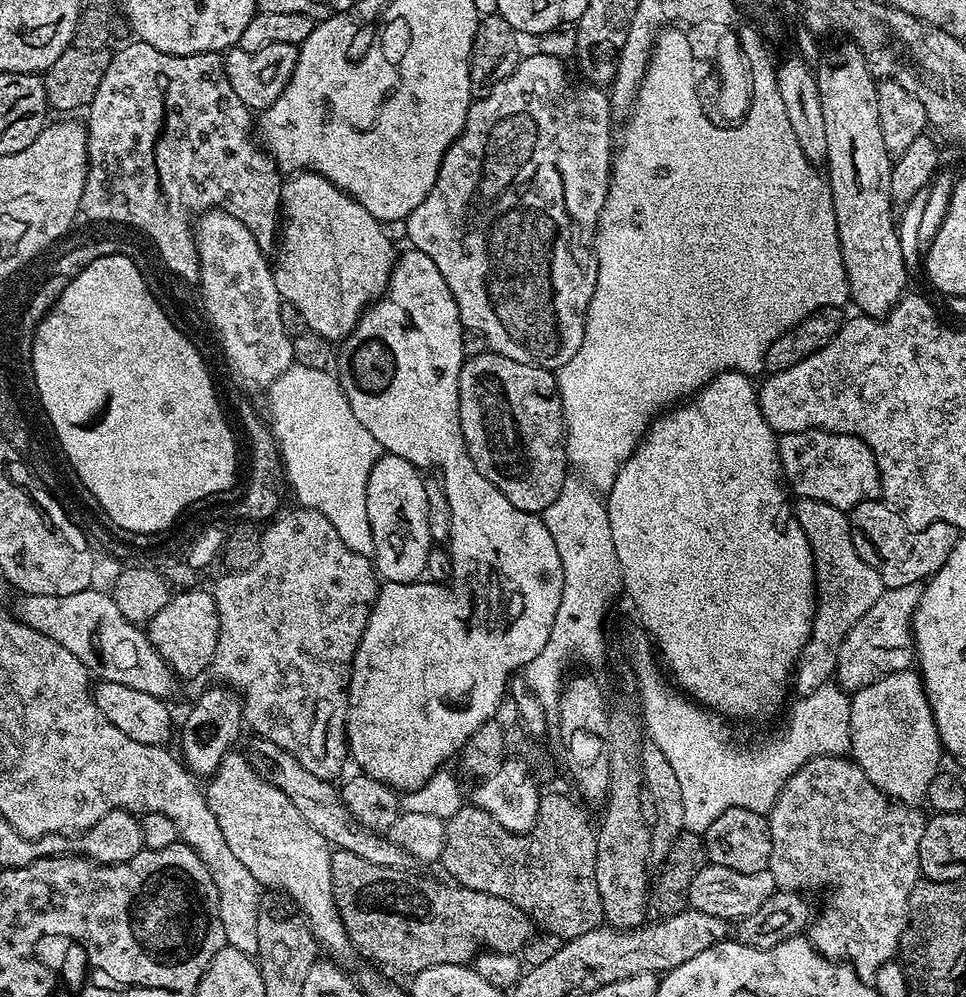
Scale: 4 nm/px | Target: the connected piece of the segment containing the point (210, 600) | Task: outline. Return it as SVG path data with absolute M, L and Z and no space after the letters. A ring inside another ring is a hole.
M197 586L177 591L168 599L166 606L162 606L162 610L158 610L158 614L154 614L154 618L149 620L146 625L146 631L154 650L158 650L158 654L162 654L164 661L170 665L181 681L196 680L203 672L207 673L212 667L214 650L218 646L218 626L220 623L218 622L216 597L211 591L203 592L202 588Z

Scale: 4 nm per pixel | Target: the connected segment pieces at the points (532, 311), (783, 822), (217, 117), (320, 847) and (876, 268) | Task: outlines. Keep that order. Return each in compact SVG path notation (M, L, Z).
M533 51L531 55L525 55L519 66L505 80L495 84L486 95L473 99L472 105L468 107L462 134L458 134L456 141L446 150L430 194L426 194L426 198L422 198L422 202L418 202L418 206L414 206L414 210L408 215L407 243L426 254L426 258L430 258L434 266L438 266L442 278L446 278L446 286L450 286L450 294L454 294L454 302L458 302L460 321L465 328L478 331L491 351L506 358L514 358L514 362L558 370L566 362L570 362L570 358L578 354L578 346L582 346L588 307L594 298L598 282L594 237L600 211L606 202L608 178L612 170L614 113L612 105L608 103L608 92L603 87L593 86L579 79L572 80L571 74L559 60L559 55L537 51Z
M829 754L827 756L813 756L812 759L806 761L799 770L793 773L782 786L782 790L778 794L771 812L767 813L766 816L768 829L770 830L770 858L768 859L767 871L774 874L777 889L801 894L824 891L828 895L824 900L824 909L821 910L820 917L817 920L815 917L811 921L810 939L816 949L828 960L851 964L860 975L861 980L871 981L874 973L883 964L889 963L900 950L900 939L904 933L904 926L908 918L910 890L914 890L916 881L921 879L920 863L918 862L920 833L916 830L908 832L908 827L911 824L917 823L916 825L919 825L921 823L920 816L915 811L917 811L915 807L889 800L883 792L879 792L870 782L870 778L866 778L866 774L856 764L855 760L844 754Z
M136 40L125 48L115 49L110 62L106 66L106 74L102 74L102 82L98 85L98 94L88 103L86 109L86 127L88 129L88 173L86 186L82 190L81 213L92 220L109 220L109 225L129 224L137 228L144 236L149 236L156 243L160 251L159 259L164 267L171 271L178 279L185 282L196 282L200 278L200 263L196 249L196 234L194 231L194 218L200 213L209 210L228 212L238 218L254 234L258 246L266 254L273 251L278 240L278 225L282 219L280 215L280 189L282 187L282 172L277 168L276 161L264 151L254 135L254 116L249 108L234 94L234 86L230 86L230 78L226 78L224 57L218 52L203 52L202 54L166 54L162 50L154 50L146 42Z
M233 750L225 754L218 770L207 781L204 797L226 838L226 846L254 874L265 889L285 892L308 920L317 945L329 957L341 958L352 948L346 926L338 914L332 889L330 862L334 851L331 844L282 794L278 786L264 779L252 766L247 755Z
M844 42L841 48L826 53L820 65L815 65L814 71L818 94L822 98L822 115L826 121L826 167L828 184L832 187L831 219L838 226L838 242L848 279L848 295L851 303L856 303L863 315L883 318L905 295L907 288L904 287L910 284L910 279L903 264L898 220L890 198L893 157L888 155L886 142L882 142L882 126L878 126L878 80L866 66L862 53L851 42Z

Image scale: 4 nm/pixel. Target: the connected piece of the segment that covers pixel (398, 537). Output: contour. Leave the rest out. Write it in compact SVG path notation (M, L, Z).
M381 454L366 482L366 514L373 534L374 567L385 581L410 584L425 575L424 567L434 541L428 525L426 480L421 469L406 458Z

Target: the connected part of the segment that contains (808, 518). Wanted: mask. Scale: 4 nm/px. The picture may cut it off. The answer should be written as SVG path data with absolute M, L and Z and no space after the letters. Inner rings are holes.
M797 499L794 504L794 511L806 538L810 542L812 551L812 561L816 567L816 614L812 617L812 629L808 635L808 640L800 650L800 657L796 659L796 667L790 677L794 685L794 692L797 697L809 696L818 686L827 684L833 679L836 671L836 659L838 658L838 648L840 643L850 634L850 630L878 602L878 598L883 594L885 586L878 570L866 562L854 550L854 542L850 538L850 522L848 512L838 506L830 506L830 502L821 500Z

